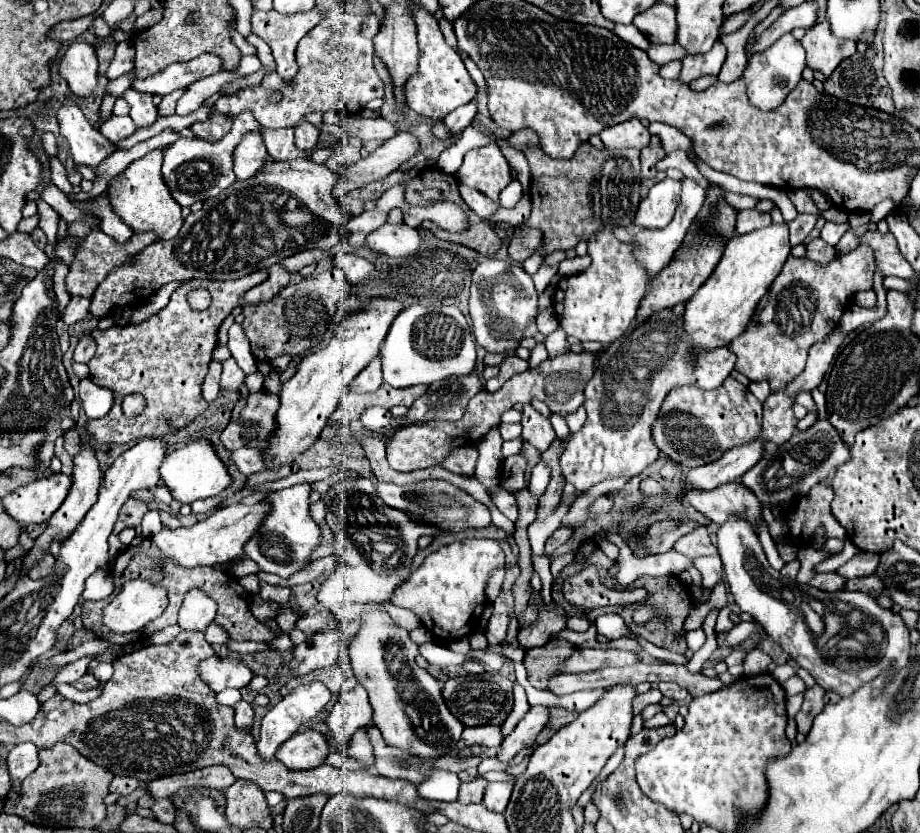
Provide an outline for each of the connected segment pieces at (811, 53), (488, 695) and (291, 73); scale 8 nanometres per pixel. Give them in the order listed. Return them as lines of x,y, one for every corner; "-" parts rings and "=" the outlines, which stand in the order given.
827,21
807,29
801,45
807,51
807,67
811,71
823,73
825,77
829,77
843,59
857,51
853,41
833,41
833,33
829,33
=
483,673
483,675
463,675
453,677
443,687
445,703
449,711
463,725
503,725
513,709
513,683
499,673
=
317,9
295,13
291,17
281,17
281,13
277,15
273,11
253,11
251,15
251,31
271,47
277,63
277,75
287,85
293,83
299,69
295,63
295,47
301,37
317,25
317,21
321,21

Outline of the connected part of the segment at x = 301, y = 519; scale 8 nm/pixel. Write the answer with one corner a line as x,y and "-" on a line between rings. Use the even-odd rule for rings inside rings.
305,482
301,485
293,485
291,489
269,493
265,497
265,501
269,501
271,505
271,511
257,527
257,533
245,543
243,551
247,559
253,559
263,571
277,573
285,579
289,579
295,571
299,571
309,563
307,559
311,555
311,549
321,541
319,527
309,515
310,493
311,483
-
279,537
281,537
281,545
279,545

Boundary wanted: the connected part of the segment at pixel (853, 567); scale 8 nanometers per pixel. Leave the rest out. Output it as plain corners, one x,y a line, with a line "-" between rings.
860,551
851,560
837,569
837,573
841,573
847,579
853,577
865,577
865,575
873,575
875,569
879,565
879,555
873,552

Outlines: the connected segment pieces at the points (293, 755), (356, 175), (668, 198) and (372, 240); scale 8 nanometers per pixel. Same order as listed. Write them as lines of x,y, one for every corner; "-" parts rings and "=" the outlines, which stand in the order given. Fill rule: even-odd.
299,731
289,741
285,741
275,757
289,769
313,769
317,765
323,765
325,757
329,753
327,739
319,731
=
397,133
395,137
387,139
381,147
377,147
377,151
371,153
369,157
339,167
335,171
339,179
331,189
331,195
339,199
353,189
361,189
367,183
387,177
403,161
409,161
417,153
417,147
419,143
411,133
=
663,179
661,183
653,185
649,195
639,203
633,223
641,229
667,227
675,215
679,191
681,191
681,183
673,179
=
385,223
367,235
365,245
369,245
373,251
377,249
379,253
387,253
389,257
409,257
419,251
421,237
417,229
411,229
405,223

